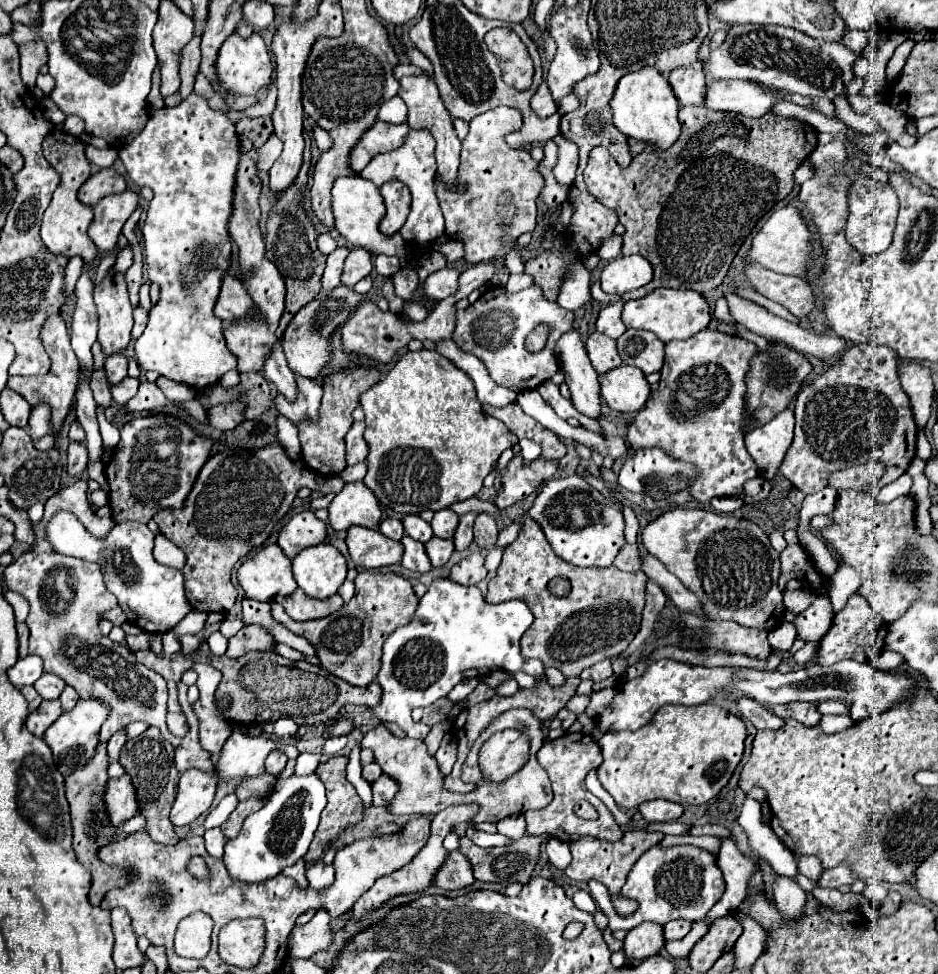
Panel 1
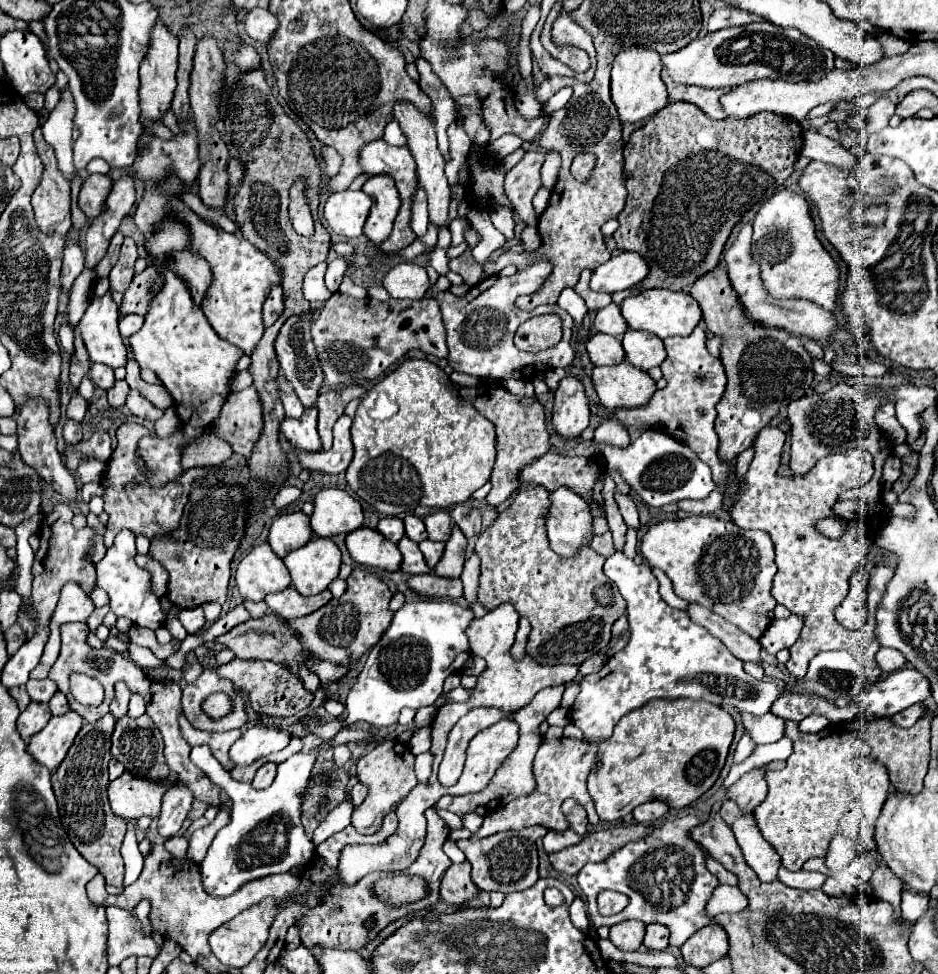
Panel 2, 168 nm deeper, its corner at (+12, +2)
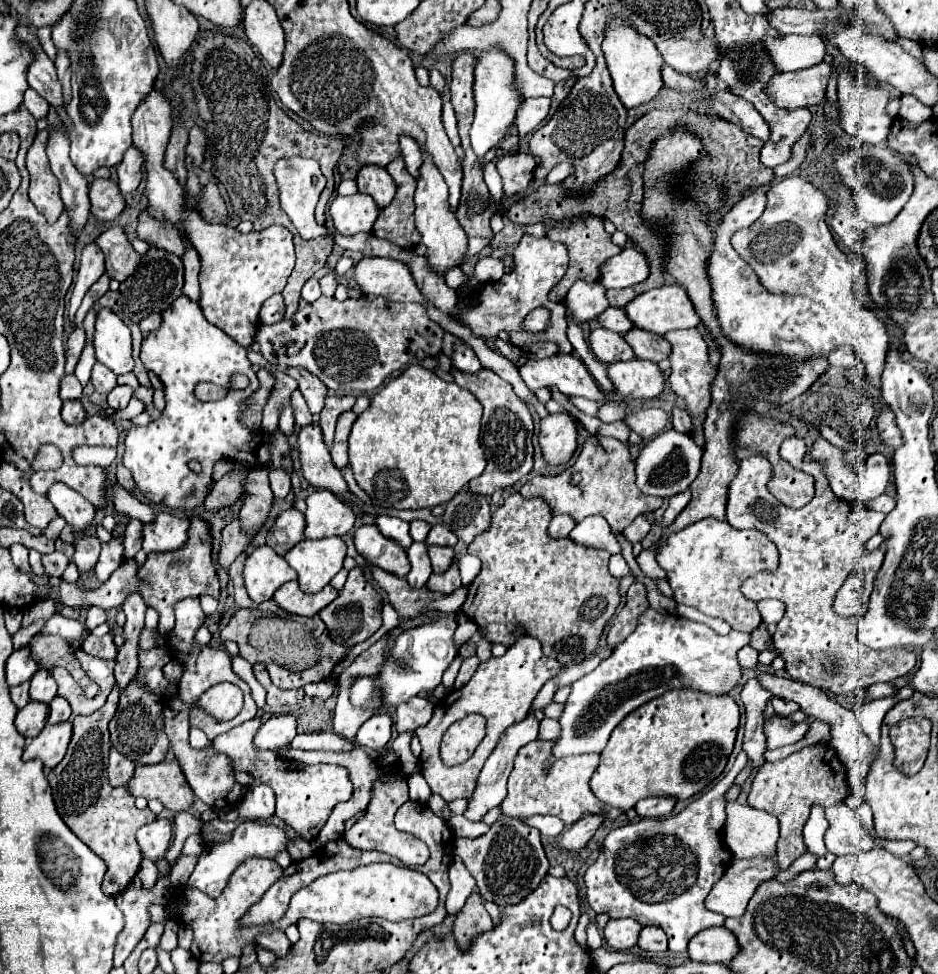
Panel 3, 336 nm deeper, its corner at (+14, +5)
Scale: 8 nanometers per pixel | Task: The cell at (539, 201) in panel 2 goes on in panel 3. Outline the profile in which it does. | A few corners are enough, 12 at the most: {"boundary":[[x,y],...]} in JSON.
{"boundary":[[561,163],[547,175],[547,183],[561,183],[573,167]]}

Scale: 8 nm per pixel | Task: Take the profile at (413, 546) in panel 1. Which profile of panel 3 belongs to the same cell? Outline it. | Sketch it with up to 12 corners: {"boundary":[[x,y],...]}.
{"boundary":[[425,543],[407,549],[411,571],[407,581],[423,587],[431,575]]}

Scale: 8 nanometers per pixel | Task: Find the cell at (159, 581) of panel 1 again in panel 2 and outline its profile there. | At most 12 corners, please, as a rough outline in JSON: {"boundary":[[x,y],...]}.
{"boundary":[[119,532],[97,564],[115,616],[157,630],[161,598],[135,564],[135,534]]}

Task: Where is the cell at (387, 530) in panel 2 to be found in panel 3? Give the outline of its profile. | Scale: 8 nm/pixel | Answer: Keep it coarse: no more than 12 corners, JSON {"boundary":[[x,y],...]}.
{"boundary":[[377,515],[377,527],[401,547],[409,547],[409,523]]}

